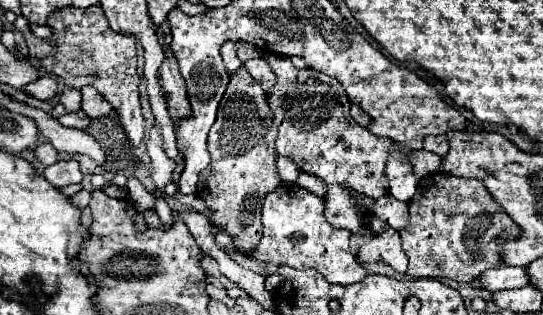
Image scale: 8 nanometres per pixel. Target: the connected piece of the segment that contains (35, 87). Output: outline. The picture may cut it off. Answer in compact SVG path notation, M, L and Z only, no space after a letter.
M44 75L40 77L38 81L30 83L24 91L36 99L44 99L44 101L50 101L58 95L58 79L54 79L54 75Z

